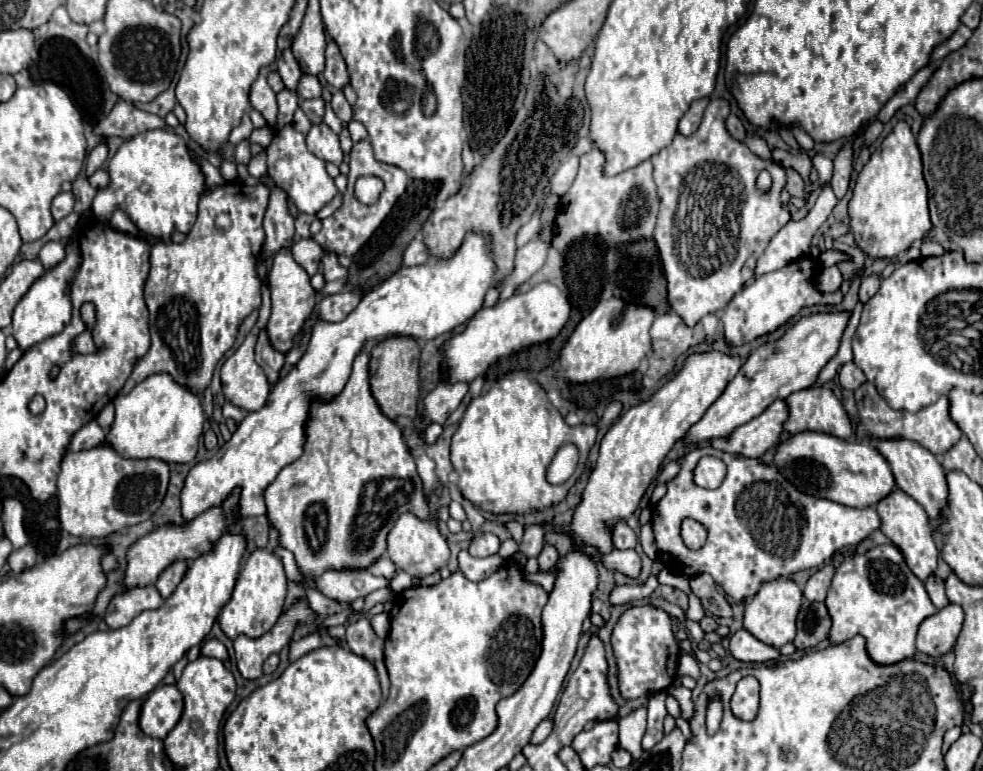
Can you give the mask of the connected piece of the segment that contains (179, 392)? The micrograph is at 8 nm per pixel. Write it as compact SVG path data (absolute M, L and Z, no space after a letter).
M153 374L145 378L129 394L117 396L113 404L115 420L107 432L105 444L113 446L119 456L131 460L155 458L167 464L187 464L195 460L205 424L201 398L173 382L169 374Z

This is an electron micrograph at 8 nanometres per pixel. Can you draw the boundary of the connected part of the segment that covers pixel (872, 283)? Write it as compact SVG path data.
M869 276L861 280L861 290L859 290L859 302L865 304L877 290L879 290L879 276Z

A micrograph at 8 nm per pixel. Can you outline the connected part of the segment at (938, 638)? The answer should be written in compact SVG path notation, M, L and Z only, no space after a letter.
M949 604L941 608L937 614L923 620L917 634L917 650L933 658L945 656L953 650L961 628L963 628L963 610L961 606Z

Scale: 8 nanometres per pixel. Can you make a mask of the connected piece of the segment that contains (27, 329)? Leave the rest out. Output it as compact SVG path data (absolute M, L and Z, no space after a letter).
M69 242L67 244L67 256L61 264L57 264L55 268L51 268L49 272L45 272L31 288L29 292L21 298L21 302L17 304L15 312L13 312L13 324L11 324L11 336L17 340L17 344L21 346L21 350L27 350L39 342L43 342L45 338L61 332L69 320L71 320L71 302L69 302L69 288L73 282L73 276L77 274L81 256L79 256L79 246L77 242Z

